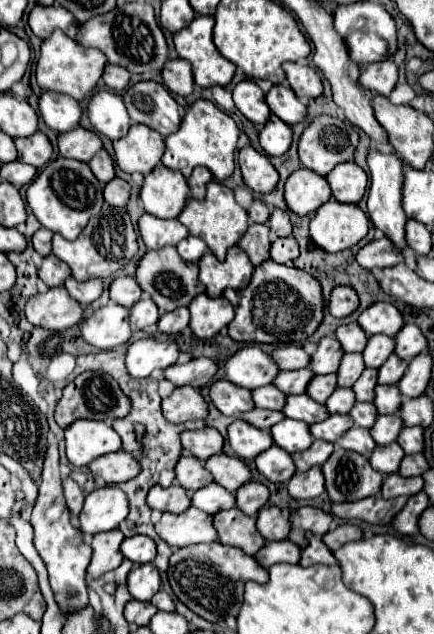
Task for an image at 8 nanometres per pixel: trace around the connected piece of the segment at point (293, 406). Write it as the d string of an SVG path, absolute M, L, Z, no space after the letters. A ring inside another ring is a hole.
M303 393L303 395L289 395L289 401L287 401L283 413L285 413L285 417L297 419L297 421L305 421L307 425L325 421L329 417L327 407L323 403L313 401L307 393Z

